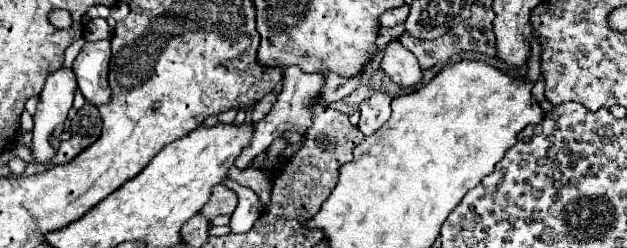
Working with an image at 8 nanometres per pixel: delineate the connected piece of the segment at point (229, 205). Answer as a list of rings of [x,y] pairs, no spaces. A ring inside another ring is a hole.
[[[217,184],[213,188],[211,200],[203,206],[201,212],[205,212],[205,216],[209,216],[209,218],[219,216],[219,214],[231,216],[233,210],[235,210],[235,206],[237,206],[237,194],[231,188],[227,188],[223,184]]]

